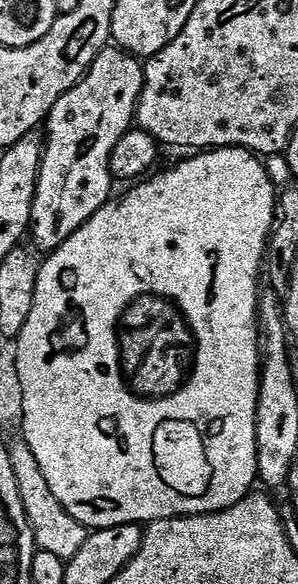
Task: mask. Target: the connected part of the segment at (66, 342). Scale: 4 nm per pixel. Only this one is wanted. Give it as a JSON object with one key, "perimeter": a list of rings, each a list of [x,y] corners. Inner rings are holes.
{"perimeter":[[[210,148],[198,151],[190,160],[169,168],[166,172],[158,171],[140,182],[122,200],[110,199],[91,217],[78,232],[71,234],[67,242],[63,242],[44,257],[41,273],[35,286],[35,306],[31,306],[31,315],[27,317],[27,326],[23,326],[21,335],[16,337],[17,344],[17,380],[21,383],[21,428],[23,439],[31,446],[31,454],[39,462],[39,470],[43,470],[43,478],[47,478],[47,486],[51,486],[51,494],[59,498],[59,502],[80,524],[90,530],[139,524],[148,526],[156,520],[174,520],[176,516],[206,516],[212,512],[222,512],[238,504],[244,496],[254,491],[258,483],[257,474],[257,439],[255,438],[255,422],[257,421],[257,403],[259,402],[259,386],[261,385],[261,351],[257,345],[257,301],[259,289],[263,284],[263,265],[265,263],[265,247],[269,241],[269,231],[273,228],[273,215],[277,209],[278,189],[273,189],[273,180],[264,168],[262,161],[248,148]]]}

